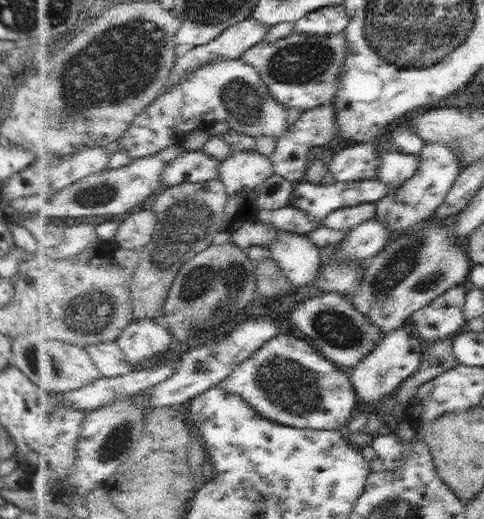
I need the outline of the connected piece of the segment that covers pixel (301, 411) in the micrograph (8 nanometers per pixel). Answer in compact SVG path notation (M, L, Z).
M280 334L266 342L249 360L235 367L235 372L220 386L230 394L240 395L249 402L259 414L286 426L313 428L317 430L345 430L353 412L345 412L347 404L355 404L358 393L355 392L352 376L337 368L336 362L329 359L313 342L301 340L297 336Z

